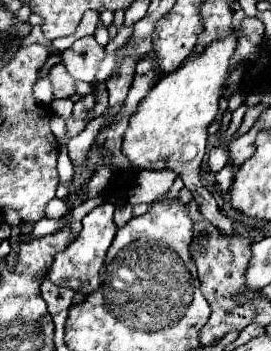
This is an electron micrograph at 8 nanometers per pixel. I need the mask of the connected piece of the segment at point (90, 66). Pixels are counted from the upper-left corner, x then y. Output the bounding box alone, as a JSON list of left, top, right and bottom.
[40,36,106,84]

